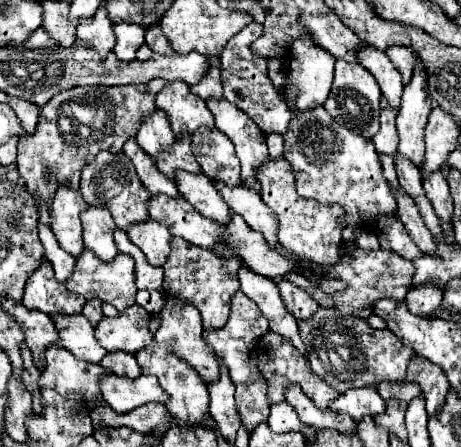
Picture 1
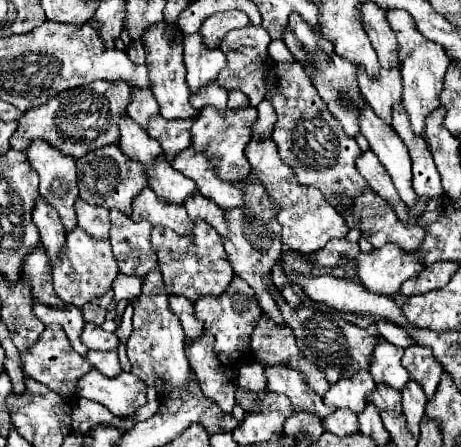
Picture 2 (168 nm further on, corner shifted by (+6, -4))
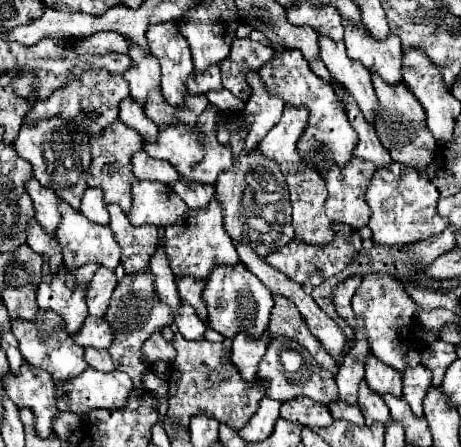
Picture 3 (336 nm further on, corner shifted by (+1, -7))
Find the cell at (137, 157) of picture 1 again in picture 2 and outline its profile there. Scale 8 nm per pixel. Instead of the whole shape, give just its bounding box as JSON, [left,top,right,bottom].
[119,114,161,166]

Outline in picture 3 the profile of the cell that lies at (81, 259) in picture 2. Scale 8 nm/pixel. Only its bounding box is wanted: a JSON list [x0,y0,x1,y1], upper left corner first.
[58,201,120,289]

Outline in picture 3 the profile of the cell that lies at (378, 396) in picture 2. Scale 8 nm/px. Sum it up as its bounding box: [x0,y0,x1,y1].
[366,355,402,397]

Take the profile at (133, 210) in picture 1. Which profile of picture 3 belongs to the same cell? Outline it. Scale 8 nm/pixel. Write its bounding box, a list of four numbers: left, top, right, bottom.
[88,121,144,213]

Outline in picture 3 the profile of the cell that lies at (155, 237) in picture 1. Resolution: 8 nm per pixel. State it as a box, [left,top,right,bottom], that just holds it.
[108,205,158,275]

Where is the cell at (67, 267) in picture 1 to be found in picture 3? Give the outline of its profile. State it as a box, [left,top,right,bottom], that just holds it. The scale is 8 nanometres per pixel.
[26,179,60,235]

